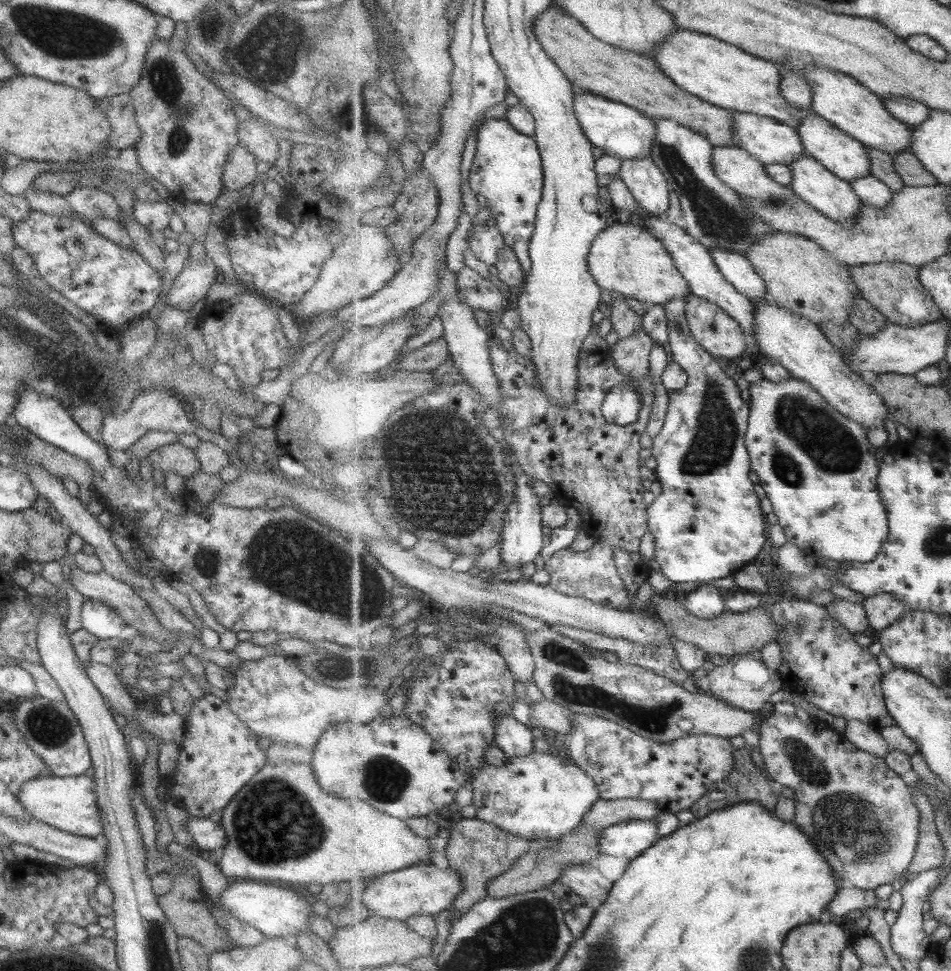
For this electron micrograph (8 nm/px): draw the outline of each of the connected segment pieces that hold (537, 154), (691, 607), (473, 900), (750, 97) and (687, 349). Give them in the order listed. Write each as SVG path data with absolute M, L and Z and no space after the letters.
M504 118L487 120L477 132L476 154L468 182L478 204L491 210L496 228L516 252L524 271L531 271L530 244L544 197L542 153L536 138L520 133Z
M707 584L697 587L686 596L685 607L688 612L702 619L714 619L723 615L726 596L721 588Z
M462 818L454 823L450 829L450 839L446 846L446 858L452 868L457 868L459 876L462 876L463 890L457 895L450 906L450 912L456 917L465 915L480 900L487 898L487 885L489 880L497 878L504 873L513 863L523 856L528 850L529 841L522 836L509 834L501 827L495 826L485 820Z
M679 29L674 33L675 34L673 36L669 36L667 40L663 40L663 44L659 44L659 48L655 48L655 54L651 58L653 58L653 60L659 65L659 68L661 68L662 71L665 72L667 76L670 76L671 80L674 80L675 84L678 84L681 88L683 88L683 90L686 90L687 92L690 92L691 94L694 94L695 96L698 96L699 98L702 98L703 100L710 102L711 104L714 104L715 106L718 106L718 108L725 108L726 110L729 110L731 112L735 112L735 111L749 112L749 113L754 113L757 116L767 116L768 118L775 119L781 122L782 124L790 125L792 128L795 129L799 128L799 124L801 124L801 120L805 120L807 116L811 116L811 114L815 114L813 110L795 108L794 105L791 104L790 101L787 100L786 97L782 95L782 89L781 89L782 68L776 63L764 60L761 57L752 56L750 53L747 53L746 50L738 48L737 45L731 45L726 41L721 41L713 37L712 35L705 35L702 34L701 32L683 30L683 29Z
M673 299L662 305L664 306L669 323L668 344L672 352L672 358L674 362L679 363L685 369L685 372L687 372L688 385L679 391L670 391L670 407L664 427L663 430L653 438L653 445L651 448L652 455L656 458L656 463L658 465L653 473L657 482L659 482L662 487L662 493L656 497L654 503L649 507L650 532L653 534L653 537L655 537L655 559L666 578L677 584L684 584L684 582L713 582L713 580L727 578L727 576L733 578L741 569L751 563L755 563L757 556L759 556L759 552L763 550L763 546L765 546L765 542L767 542L767 534L769 532L769 524L767 523L763 510L761 510L761 500L759 500L759 496L755 494L755 483L749 480L749 474L754 470L753 465L751 465L751 456L746 445L746 432L750 426L750 404L747 404L747 402L743 400L743 397L741 397L739 386L735 384L735 380L729 378L729 376L723 372L723 368L717 364L715 357L710 352L707 352L702 344L699 344L692 335L686 315L686 300Z

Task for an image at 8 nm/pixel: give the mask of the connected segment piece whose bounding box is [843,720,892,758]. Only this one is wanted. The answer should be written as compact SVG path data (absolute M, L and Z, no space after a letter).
M848 720L846 724L843 735L845 740L855 747L883 758L892 751L889 742L871 725L860 720Z

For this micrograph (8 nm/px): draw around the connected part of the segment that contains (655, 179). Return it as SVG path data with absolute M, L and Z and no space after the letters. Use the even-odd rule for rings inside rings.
M651 157L622 160L619 176L645 212L649 215L665 216L669 208L671 188L665 173Z

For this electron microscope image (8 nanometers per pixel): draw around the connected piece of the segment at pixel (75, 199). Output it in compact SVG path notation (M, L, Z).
M75 187L63 197L79 218L88 223L96 218L117 219L120 214L120 208L115 203L113 196L103 188Z

